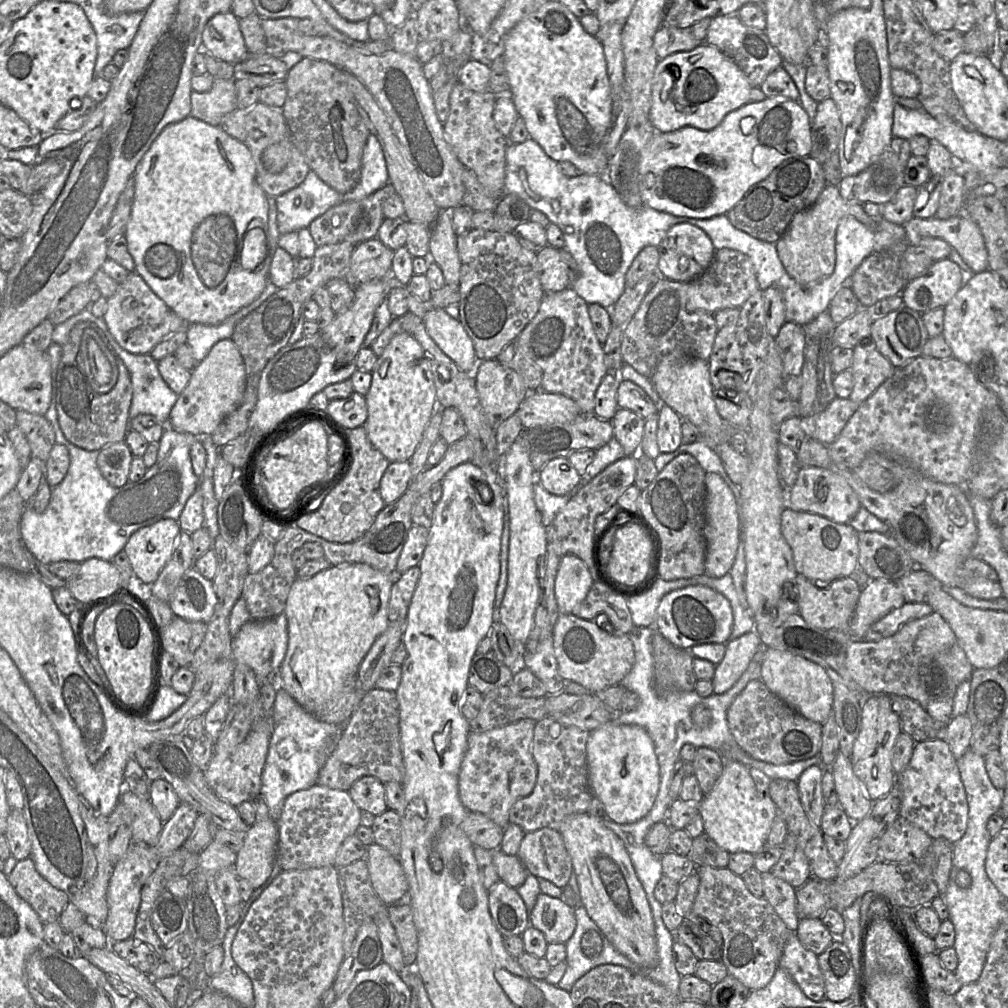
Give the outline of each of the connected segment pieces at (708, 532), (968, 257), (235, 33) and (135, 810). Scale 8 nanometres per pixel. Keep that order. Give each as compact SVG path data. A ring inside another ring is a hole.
M707 472L705 475L705 529L706 559L705 573L714 578L720 578L730 572L735 560L740 542L739 509L730 487L717 473Z
M954 216L947 220L937 217L913 217L902 225L908 237L932 237L946 241L956 250L973 273L989 268L984 237L978 225L969 216Z
M218 13L205 25L202 49L216 59L239 65L249 52L240 29L239 19L232 13Z
M124 789L118 802L132 811L132 840L154 846L158 841L163 822L150 799L140 798Z

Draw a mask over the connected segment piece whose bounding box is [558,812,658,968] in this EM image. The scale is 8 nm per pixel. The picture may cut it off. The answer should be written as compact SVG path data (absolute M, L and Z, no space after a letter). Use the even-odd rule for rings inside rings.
M588 812L567 816L561 823L561 833L576 875L581 905L613 947L631 962L645 968L658 962L655 925L646 893L636 876L630 856L623 841L603 822L604 818Z

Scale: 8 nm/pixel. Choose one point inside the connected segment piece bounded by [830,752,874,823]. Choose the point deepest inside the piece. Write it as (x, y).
(852, 798)

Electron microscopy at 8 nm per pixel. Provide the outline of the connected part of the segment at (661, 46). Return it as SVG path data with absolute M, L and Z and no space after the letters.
M662 25L654 36L654 48L659 60L677 52L691 51L701 43L690 29L678 26Z

